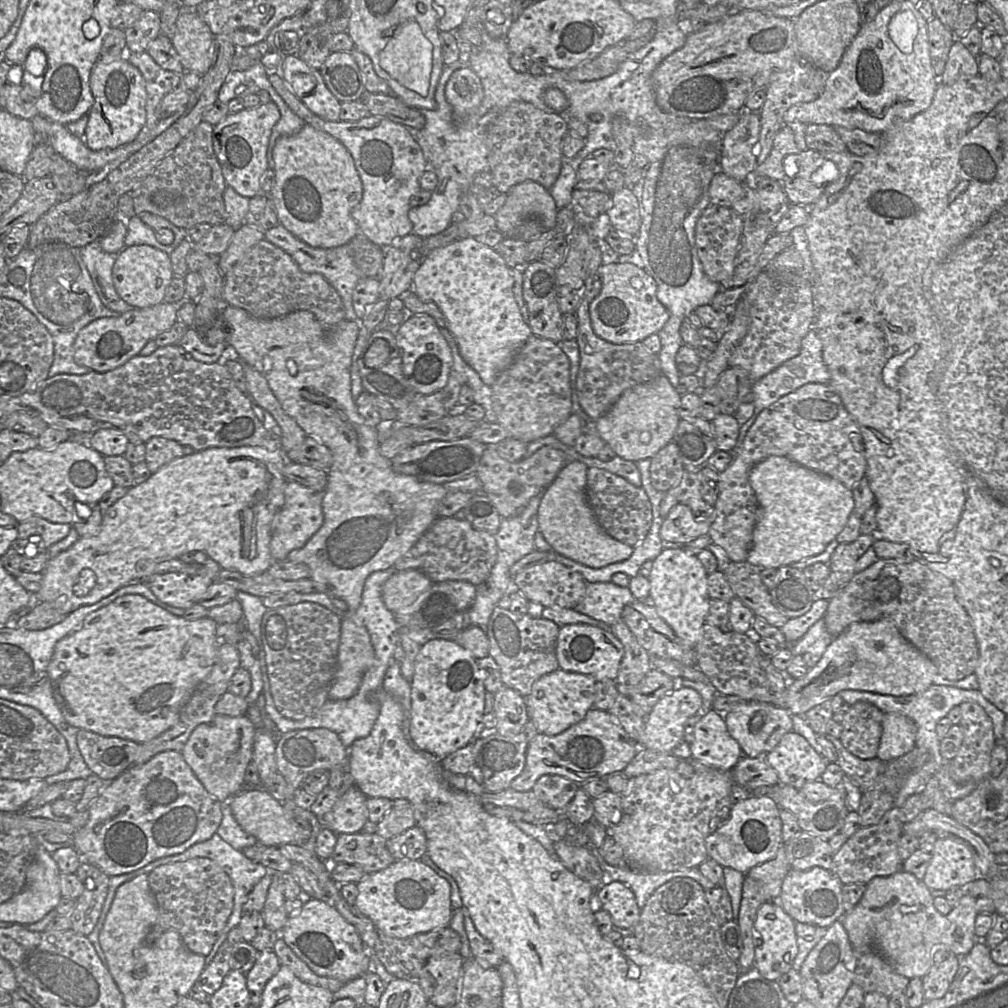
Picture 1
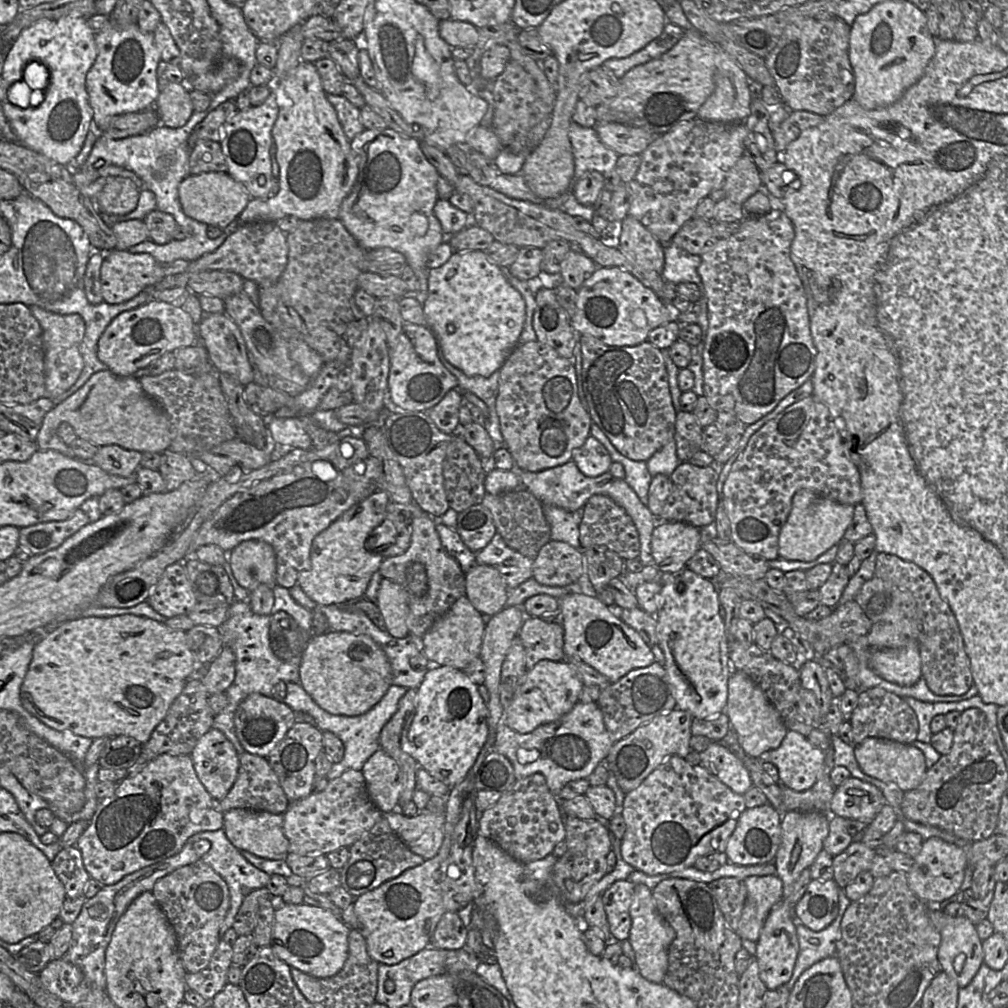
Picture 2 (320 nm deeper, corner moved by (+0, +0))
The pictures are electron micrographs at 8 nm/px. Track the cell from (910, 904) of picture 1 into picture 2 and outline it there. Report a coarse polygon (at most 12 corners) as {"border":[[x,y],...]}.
{"border":[[934,906],[941,972],[959,988],[983,964],[982,940],[965,916]]}

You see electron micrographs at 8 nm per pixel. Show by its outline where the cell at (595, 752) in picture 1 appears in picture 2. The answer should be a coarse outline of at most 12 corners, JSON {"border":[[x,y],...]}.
{"border":[[578,701],[521,734],[501,722],[494,750],[516,780],[554,795],[587,779],[614,745],[597,703]]}

